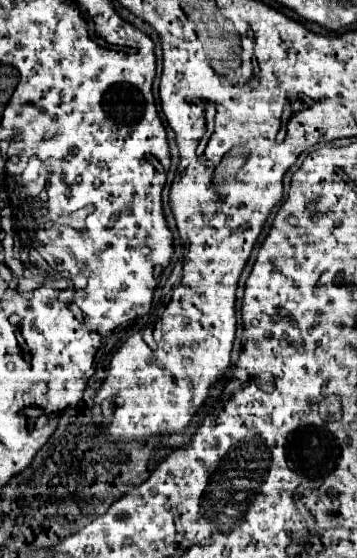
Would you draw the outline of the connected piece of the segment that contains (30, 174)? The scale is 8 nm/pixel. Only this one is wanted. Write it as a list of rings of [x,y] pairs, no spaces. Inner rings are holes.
[[[36,157],[30,158],[25,170],[22,173],[22,183],[28,183],[35,181],[38,178],[39,171],[43,166],[47,166],[48,163],[44,163]]]

